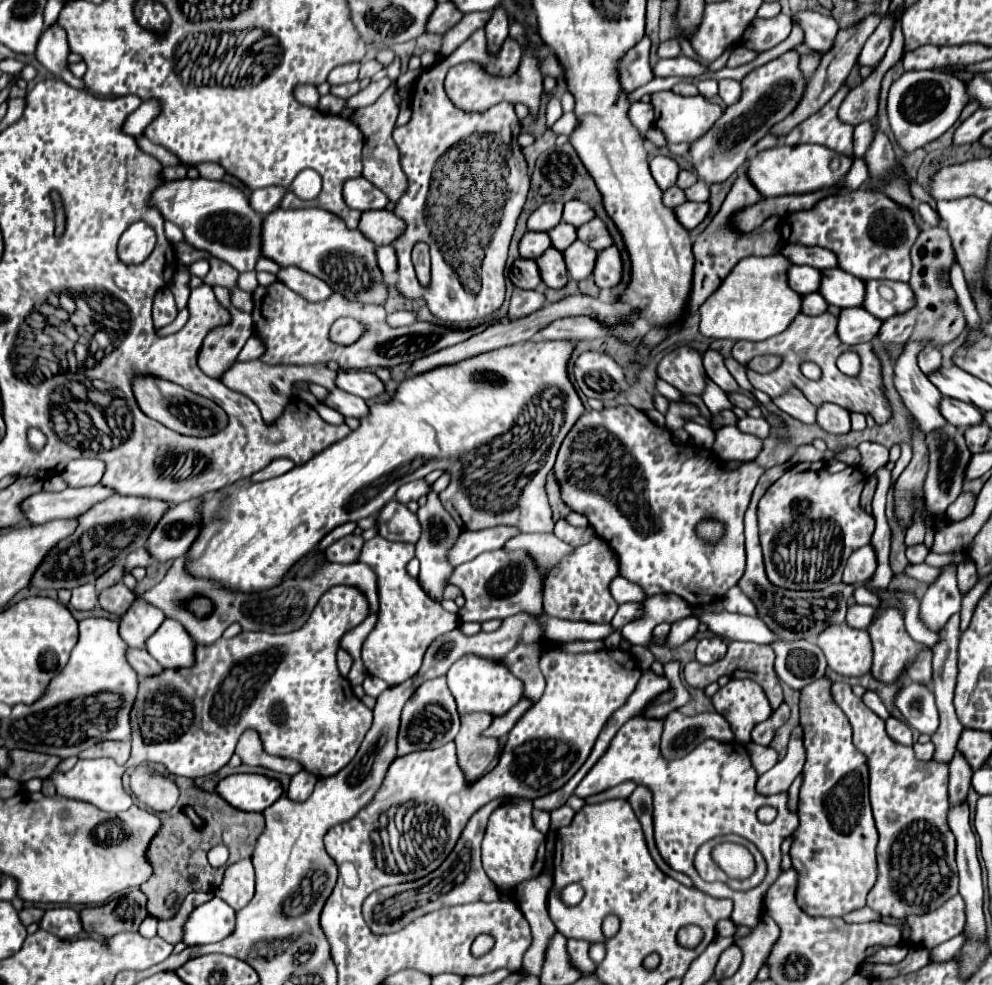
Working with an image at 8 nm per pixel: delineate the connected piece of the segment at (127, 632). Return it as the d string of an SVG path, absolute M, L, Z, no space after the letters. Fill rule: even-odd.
M138 600L130 606L130 610L120 618L120 636L126 640L130 648L146 648L146 640L160 628L164 622L164 612L152 604L144 604Z

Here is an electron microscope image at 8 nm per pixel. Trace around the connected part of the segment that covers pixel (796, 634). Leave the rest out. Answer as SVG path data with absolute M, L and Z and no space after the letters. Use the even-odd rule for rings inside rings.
M782 464L782 466L774 466L774 468L768 468L758 484L756 484L756 490L752 494L752 500L750 500L750 506L746 510L746 570L744 570L744 576L738 580L738 588L754 602L756 610L758 610L758 618L782 640L786 642L792 642L792 640L816 640L818 634L822 634L828 626L832 624L842 624L844 618L846 618L846 612L848 612L848 598L854 594L854 590L860 586L860 584L844 584L844 582L838 582L838 584L832 584L832 586L826 586L822 590L786 590L786 588L780 588L776 584L772 584L766 576L766 570L764 570L764 558L762 558L762 548L760 548L760 540L758 540L758 502L760 498L764 496L764 492L770 488L770 484L774 484L786 470L788 470L790 464ZM754 562L760 562L758 570L754 570Z

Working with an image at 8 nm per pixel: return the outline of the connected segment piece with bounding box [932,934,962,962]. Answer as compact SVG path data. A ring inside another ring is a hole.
M962 934L954 936L952 940L940 944L934 948L934 960L932 962L942 962L942 960L952 960L954 954L962 948Z

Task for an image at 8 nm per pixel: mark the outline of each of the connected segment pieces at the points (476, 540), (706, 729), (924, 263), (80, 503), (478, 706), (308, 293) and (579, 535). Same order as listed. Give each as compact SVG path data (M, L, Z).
M506 526L488 528L488 530L462 530L462 536L450 550L450 562L458 566L474 560L482 552L500 550L504 542L516 534L518 532L514 532L514 528L506 528Z
M672 710L664 720L660 752L666 760L682 758L686 752L692 752L702 740L716 738L722 742L732 742L732 728L726 718L718 712L704 712L700 716L682 716L678 710Z
M924 228L914 244L912 250L912 278L910 286L914 288L918 308L914 312L906 312L902 316L892 316L892 320L886 320L880 328L880 342L882 344L908 344L918 340L928 340L930 346L940 348L952 340L956 340L966 330L966 316L964 310L958 304L956 292L950 284L942 280L944 272L950 272L954 264L954 246L946 232L946 228Z
M104 484L84 486L84 488L66 488L62 492L38 492L24 500L22 508L26 518L32 524L44 524L56 518L76 518L84 514L96 502L110 498L114 490Z
M466 654L450 666L448 688L456 698L458 712L462 714L488 712L492 716L504 716L524 696L522 680L518 680L506 668L506 664L502 664L500 660L488 660L486 656L476 656L476 654Z
M288 266L282 268L278 272L278 280L284 282L288 288L292 288L296 294L300 294L302 298L310 300L310 302L320 302L330 298L332 290L326 282L322 282L320 278L296 268L296 266Z
M560 518L556 522L556 536L560 540L564 540L566 544L570 544L570 546L576 548L576 546L582 546L582 544L590 542L596 534L594 534L592 528L576 528L576 526L568 524L566 518Z

